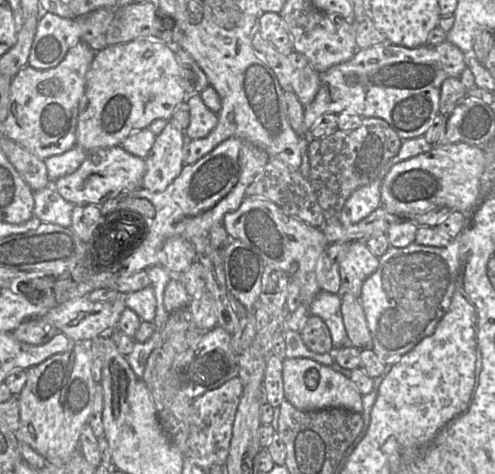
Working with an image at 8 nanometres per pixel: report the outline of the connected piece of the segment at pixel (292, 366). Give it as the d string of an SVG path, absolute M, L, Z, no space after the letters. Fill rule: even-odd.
M286 358L283 360L283 385L285 399L300 410L342 408L362 413L363 395L345 375L310 358Z

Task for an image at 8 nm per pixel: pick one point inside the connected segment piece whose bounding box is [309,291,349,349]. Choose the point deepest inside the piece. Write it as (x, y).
(327, 306)

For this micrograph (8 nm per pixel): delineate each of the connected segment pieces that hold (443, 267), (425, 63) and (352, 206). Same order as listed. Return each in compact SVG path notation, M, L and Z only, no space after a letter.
M453 239L446 246L425 246L412 243L406 247L393 247L390 248L379 257L379 265L376 271L371 274L363 283L359 301L363 307L365 317L367 320L368 329L371 335L371 350L378 356L378 358L387 366L392 366L399 362L399 360L411 351L421 340L430 336L436 329L438 323L442 320L448 311L450 299L454 293L455 277L459 273L459 258L460 258L460 241Z
M449 41L435 46L424 45L407 48L393 44L382 44L359 49L347 62L335 65L321 74L321 87L315 99L304 110L304 125L309 131L314 122L325 113L354 113L362 118L380 118L402 139L423 136L440 114L441 85L447 78L459 78L467 68L464 52Z
M373 181L350 195L339 214L339 221L344 225L356 224L380 206L380 182Z

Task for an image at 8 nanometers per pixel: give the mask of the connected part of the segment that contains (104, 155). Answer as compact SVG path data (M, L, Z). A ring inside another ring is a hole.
M121 146L98 148L87 152L87 157L74 173L58 178L53 184L55 190L73 205L100 206L124 191L142 188L145 172L145 159L128 153Z

